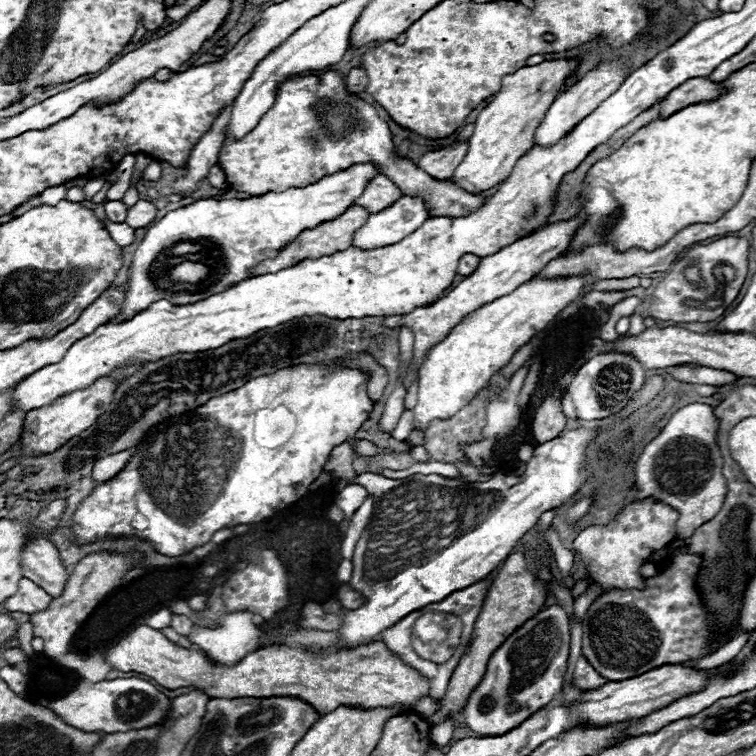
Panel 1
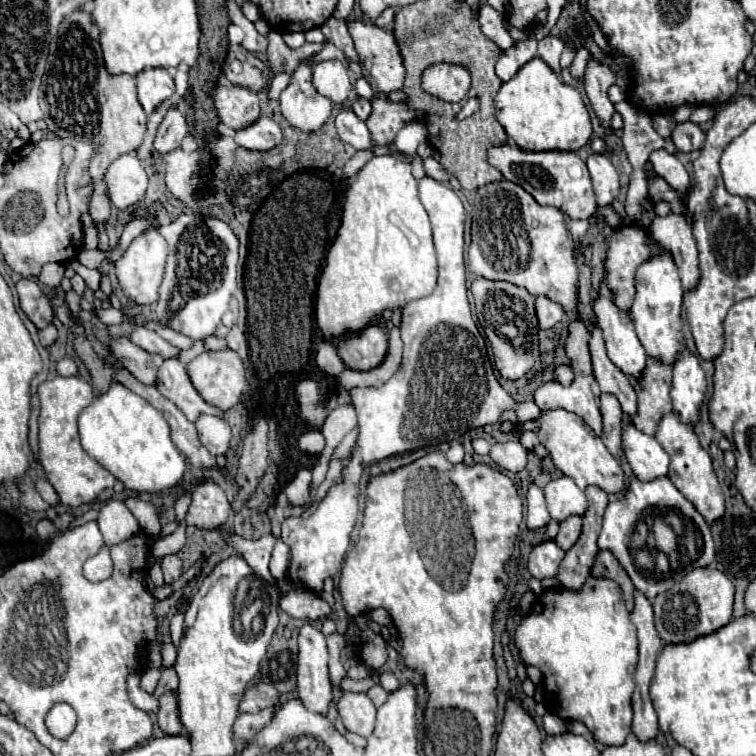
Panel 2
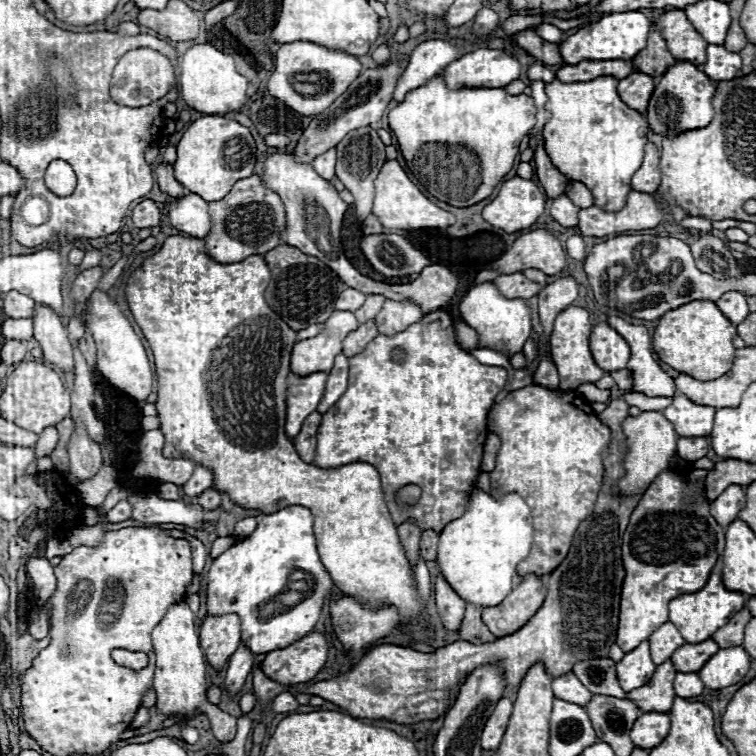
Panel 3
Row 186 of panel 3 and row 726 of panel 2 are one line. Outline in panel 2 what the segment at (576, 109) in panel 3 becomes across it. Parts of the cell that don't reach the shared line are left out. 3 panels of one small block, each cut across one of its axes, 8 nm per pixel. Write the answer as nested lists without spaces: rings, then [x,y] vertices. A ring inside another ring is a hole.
[[[588,576],[588,580],[582,584],[580,590],[570,590],[564,586],[544,590],[540,596],[536,596],[528,616],[516,628],[514,642],[524,664],[540,668],[544,680],[552,682],[546,684],[546,688],[554,692],[552,696],[554,702],[550,706],[554,714],[558,714],[568,722],[572,720],[584,722],[594,734],[594,738],[606,746],[622,744],[622,740],[626,740],[632,726],[630,696],[634,692],[632,676],[634,676],[634,664],[638,662],[638,640],[636,640],[636,628],[630,622],[628,610],[624,606],[622,590],[614,580]]]

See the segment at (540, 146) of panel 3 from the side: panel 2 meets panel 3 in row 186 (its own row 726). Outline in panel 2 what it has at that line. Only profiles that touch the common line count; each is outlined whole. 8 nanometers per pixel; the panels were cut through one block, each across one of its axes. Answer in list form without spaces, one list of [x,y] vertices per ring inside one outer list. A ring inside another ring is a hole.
[[[544,714],[542,716],[542,724],[544,724],[544,730],[546,734],[558,734],[558,732],[566,732],[566,722],[554,714]]]

